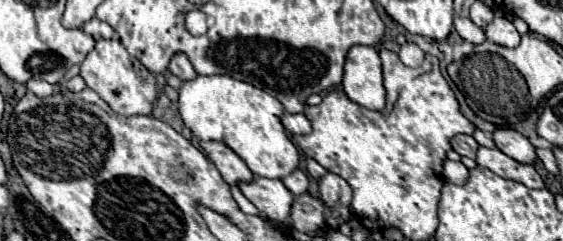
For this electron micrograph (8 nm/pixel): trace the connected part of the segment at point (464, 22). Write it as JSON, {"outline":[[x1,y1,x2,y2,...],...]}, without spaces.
{"outline":[[456,16,456,18,454,18,454,28,456,28,456,32,458,32,464,40,468,40,468,42,472,42,472,44,482,44,482,42,486,40,484,30,478,28,470,18]]}

